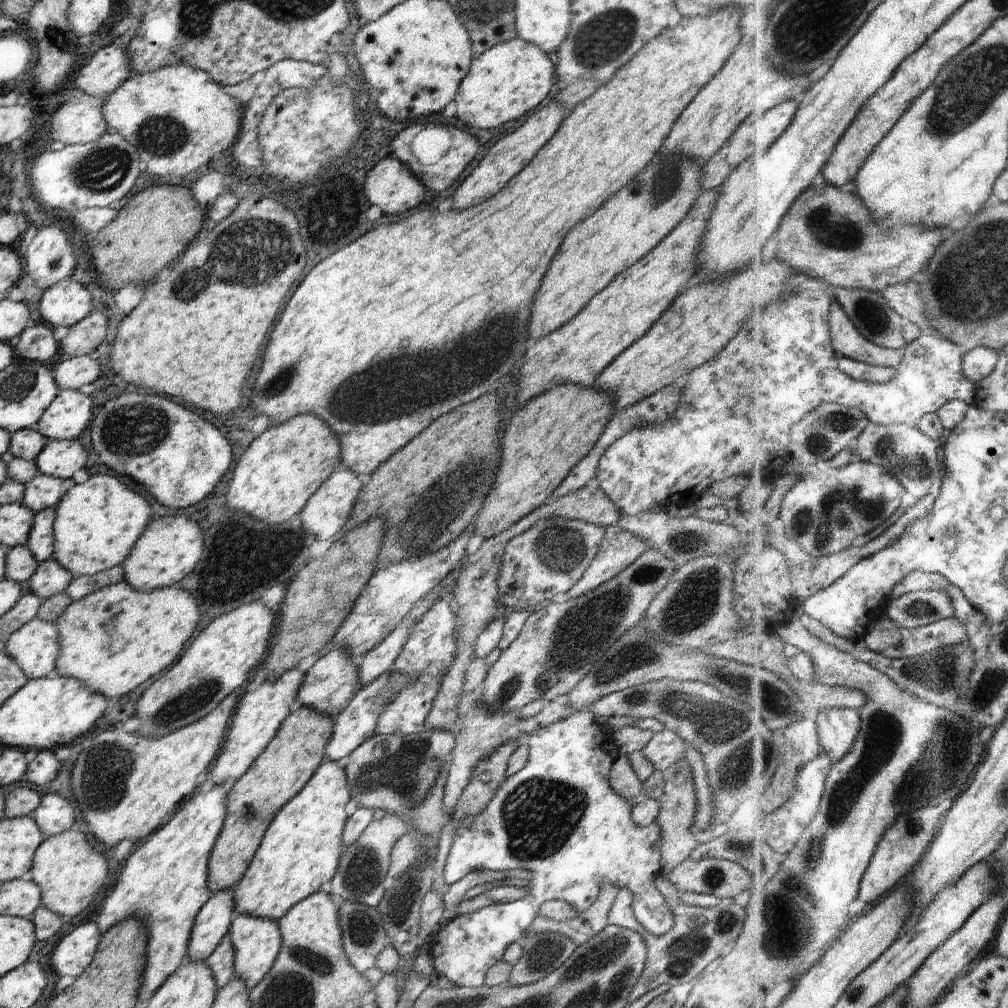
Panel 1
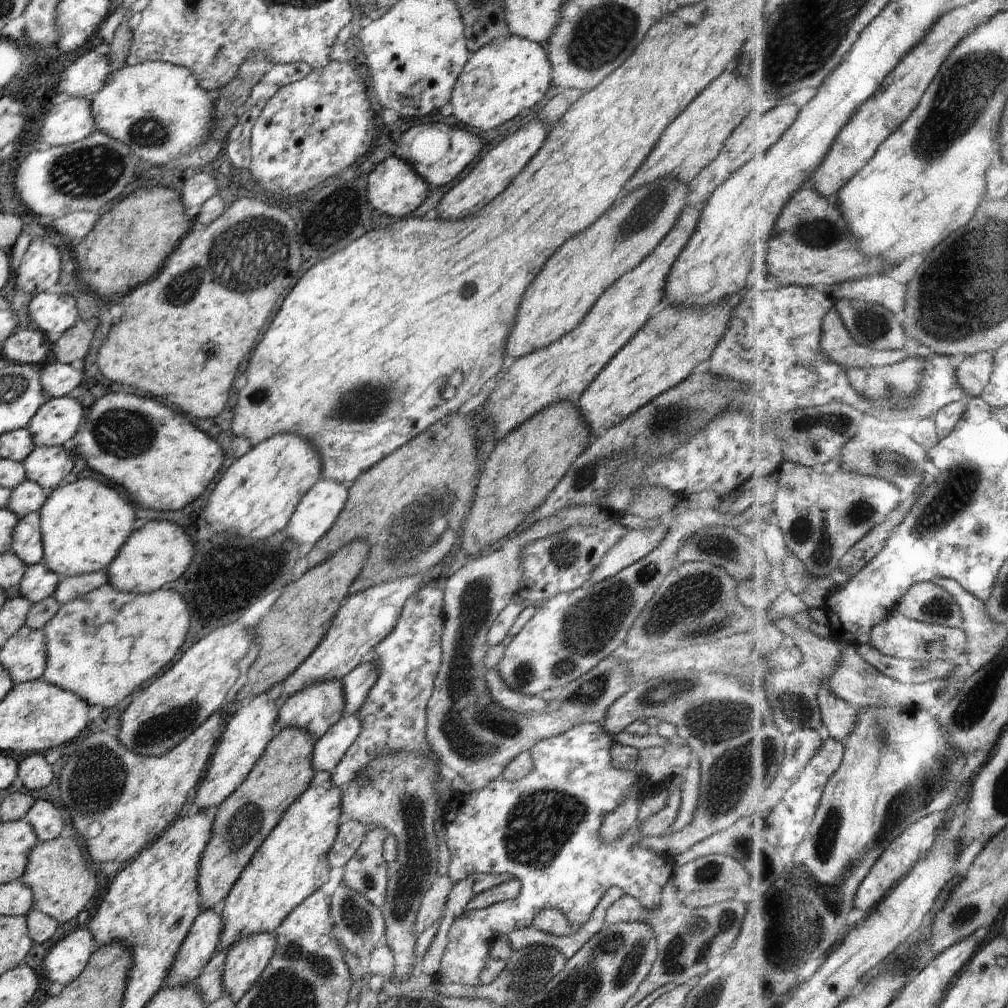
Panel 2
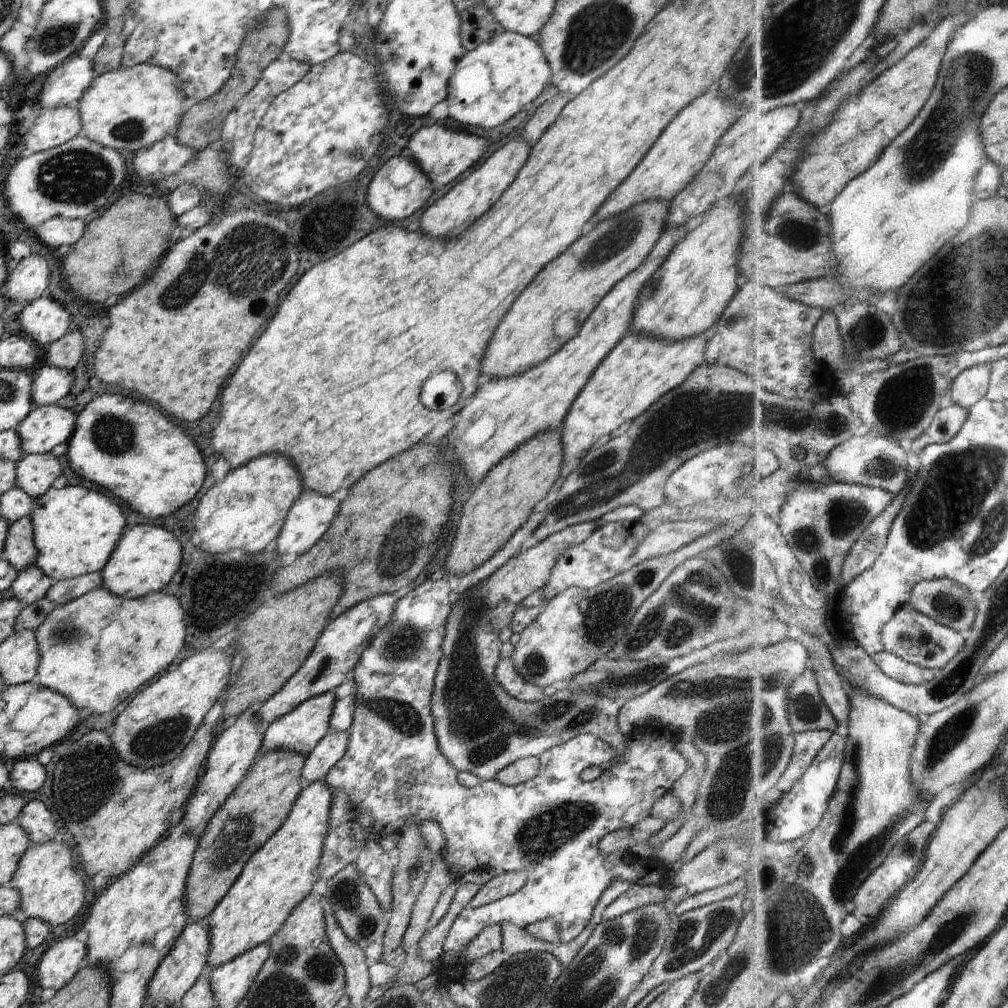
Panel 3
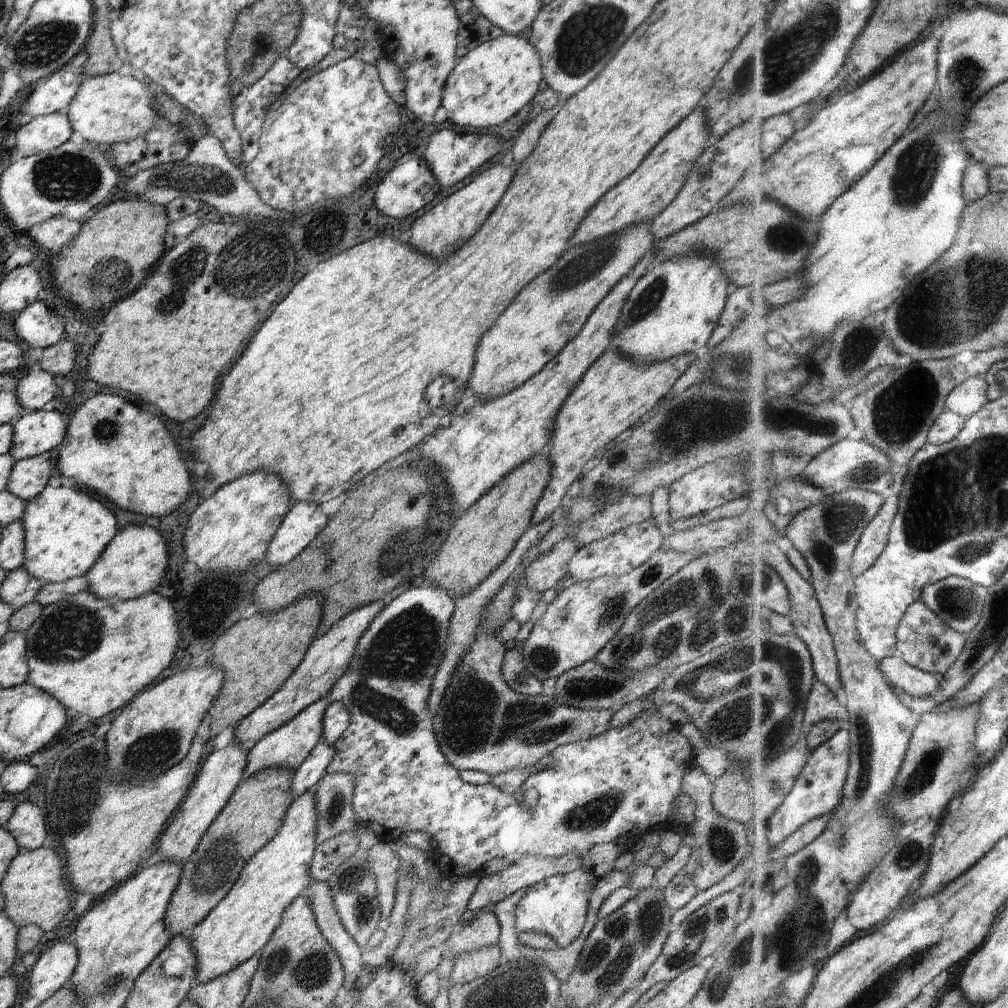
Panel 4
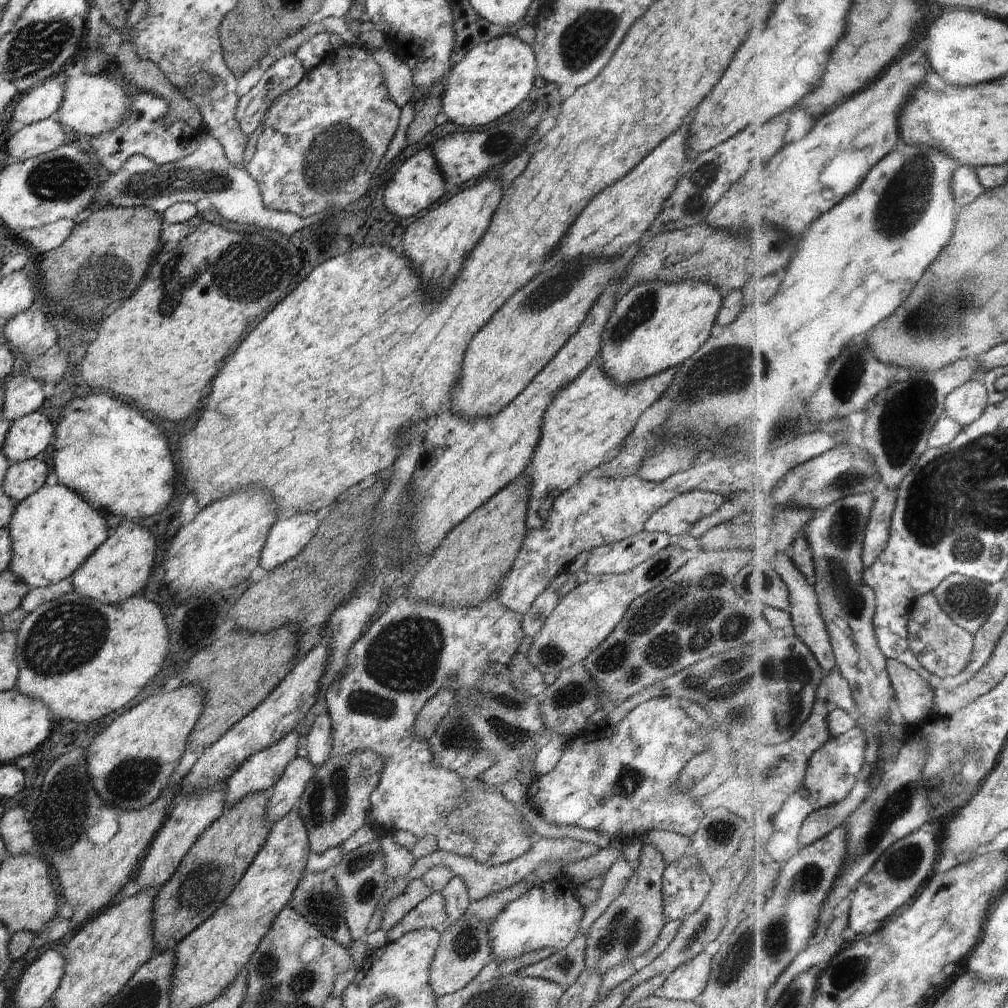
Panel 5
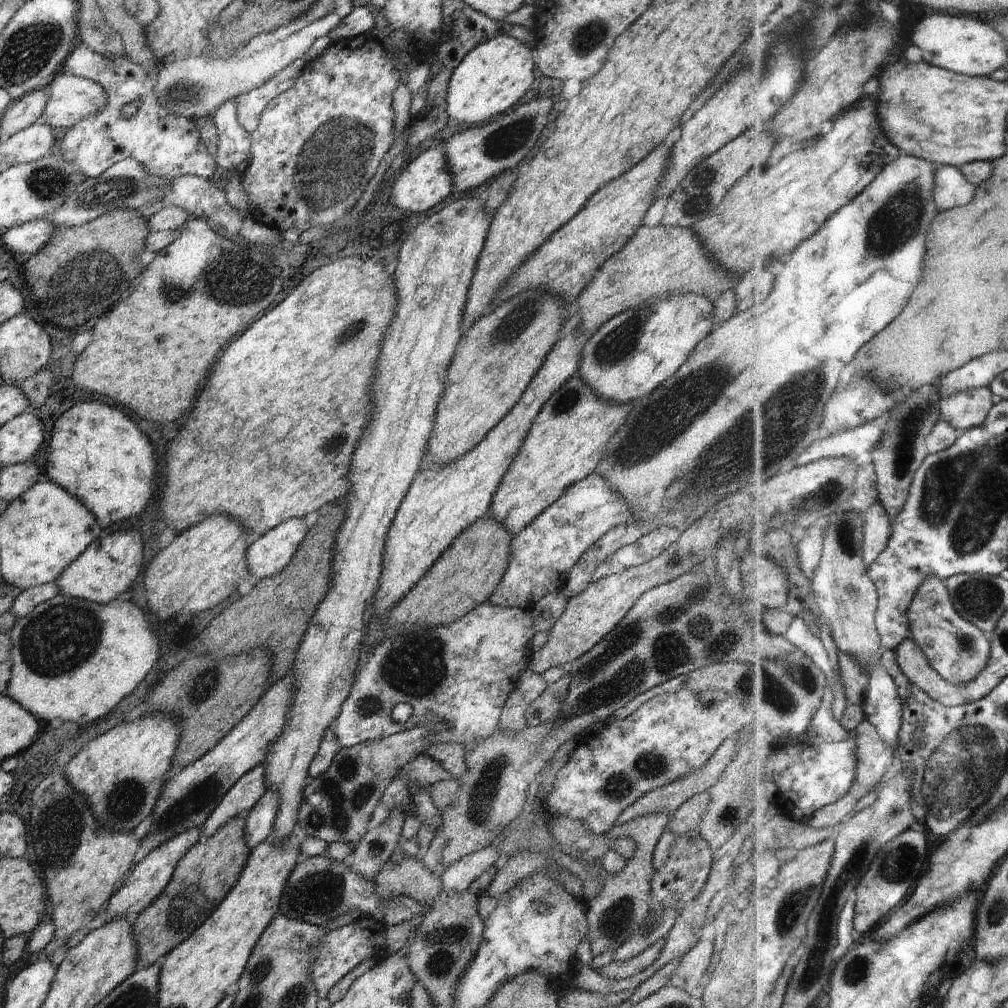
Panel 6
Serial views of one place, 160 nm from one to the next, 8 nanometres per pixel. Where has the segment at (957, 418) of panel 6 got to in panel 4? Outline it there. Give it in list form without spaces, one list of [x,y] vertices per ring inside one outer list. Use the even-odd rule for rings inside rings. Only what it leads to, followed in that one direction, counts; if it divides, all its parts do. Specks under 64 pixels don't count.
[[[975,377],[960,384],[947,401],[947,407],[964,414],[966,418],[980,412],[989,401],[990,384],[986,378]]]

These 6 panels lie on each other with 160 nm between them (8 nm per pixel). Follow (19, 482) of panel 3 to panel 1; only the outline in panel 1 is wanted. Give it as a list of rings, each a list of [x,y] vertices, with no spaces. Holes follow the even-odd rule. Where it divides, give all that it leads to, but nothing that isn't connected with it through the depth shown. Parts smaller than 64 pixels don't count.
[[[52,439],[34,462],[40,475],[70,479],[74,472],[85,468],[87,452],[77,439]]]

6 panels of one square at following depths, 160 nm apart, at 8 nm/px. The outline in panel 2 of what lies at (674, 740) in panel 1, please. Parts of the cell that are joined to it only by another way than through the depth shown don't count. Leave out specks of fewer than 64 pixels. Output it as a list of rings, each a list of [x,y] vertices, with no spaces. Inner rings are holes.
[[[582,722],[582,724],[578,724],[578,726],[570,728],[570,730],[566,730],[563,734],[544,738],[544,740],[540,740],[538,744],[534,744],[530,751],[532,756],[531,772],[528,776],[524,776],[522,780],[508,781],[505,779],[497,779],[488,784],[486,788],[476,790],[476,792],[471,792],[470,794],[454,793],[451,787],[452,781],[442,775],[440,775],[440,778],[436,780],[436,796],[438,796],[440,806],[444,811],[443,824],[445,827],[446,844],[448,844],[450,854],[447,875],[448,878],[450,878],[450,881],[454,884],[477,873],[487,873],[492,875],[509,873],[514,876],[514,879],[517,879],[520,882],[521,890],[518,898],[513,901],[498,903],[481,912],[466,912],[454,920],[454,923],[450,926],[448,932],[448,946],[446,946],[446,950],[444,950],[444,955],[440,964],[440,971],[437,973],[435,980],[442,982],[442,984],[456,983],[462,986],[480,985],[480,972],[482,972],[482,970],[486,968],[486,964],[490,962],[490,950],[492,950],[492,944],[496,942],[497,936],[507,936],[514,930],[530,927],[533,925],[534,916],[537,916],[538,912],[541,912],[544,908],[556,908],[556,910],[560,910],[562,914],[570,920],[570,923],[575,927],[575,930],[578,930],[578,927],[588,922],[590,914],[592,914],[594,908],[598,906],[598,902],[600,902],[602,896],[606,893],[606,890],[612,886],[620,888],[625,895],[631,895],[634,899],[637,899],[640,906],[642,906],[642,908],[646,908],[646,910],[654,910],[654,908],[658,908],[658,906],[660,906],[660,903],[666,894],[665,885],[672,877],[673,868],[666,864],[666,860],[664,860],[660,854],[656,854],[656,850],[652,852],[650,848],[644,848],[644,846],[642,846],[642,838],[644,838],[644,834],[638,830],[638,826],[626,828],[626,832],[624,832],[618,840],[614,840],[614,842],[604,842],[604,840],[601,840],[600,828],[602,828],[606,814],[610,814],[614,808],[618,808],[618,806],[626,800],[626,796],[630,796],[630,794],[632,794],[632,788],[637,788],[640,785],[642,787],[652,787],[656,786],[656,784],[666,782],[666,780],[670,782],[670,780],[673,780],[674,777],[678,777],[679,775],[684,776],[688,766],[690,765],[690,760],[694,758],[694,756],[687,745],[680,746],[680,744],[676,744],[676,742],[671,741],[669,741],[668,744],[664,744],[664,746],[656,746],[654,748],[639,750],[638,770],[640,770],[640,772],[638,772],[637,777],[634,776],[632,772],[626,772],[626,770],[614,768],[614,766],[612,766],[612,756],[610,756],[611,748],[611,736],[602,726],[600,726],[600,724],[596,724],[596,722]]]

